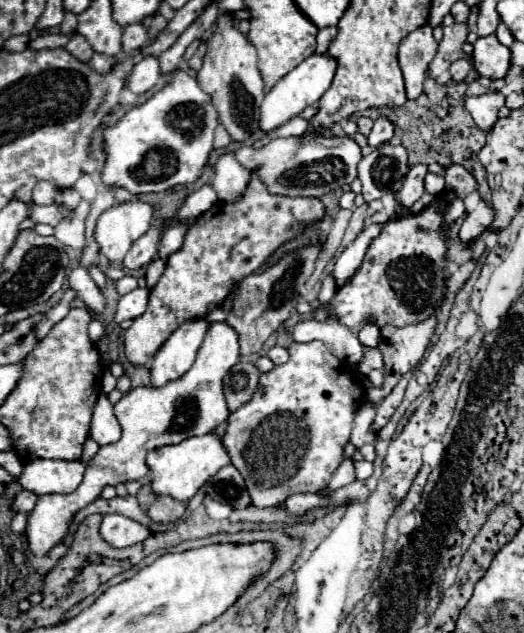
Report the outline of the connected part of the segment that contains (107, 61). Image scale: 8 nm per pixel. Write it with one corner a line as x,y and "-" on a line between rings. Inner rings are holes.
94,53
90,65
92,65
98,73
106,73
106,71
112,69
114,61
116,61
116,57
110,57
110,55
104,55
104,53

